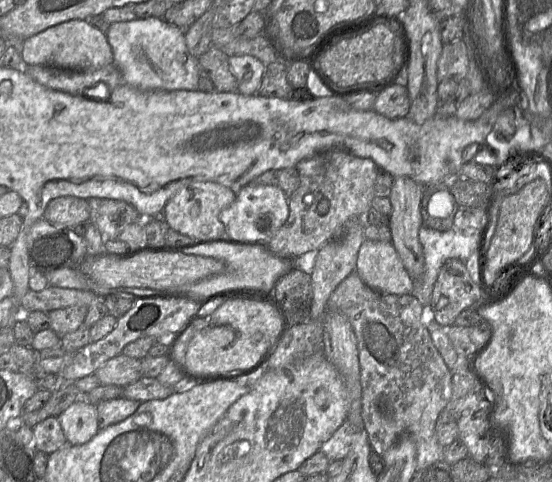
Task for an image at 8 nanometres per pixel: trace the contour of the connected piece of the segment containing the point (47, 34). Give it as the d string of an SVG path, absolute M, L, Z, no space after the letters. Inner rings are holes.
M70 20L47 28L24 40L22 65L44 65L69 70L96 70L115 65L107 36L85 20Z

